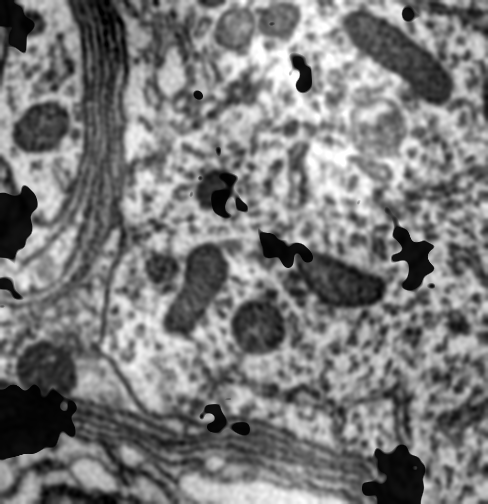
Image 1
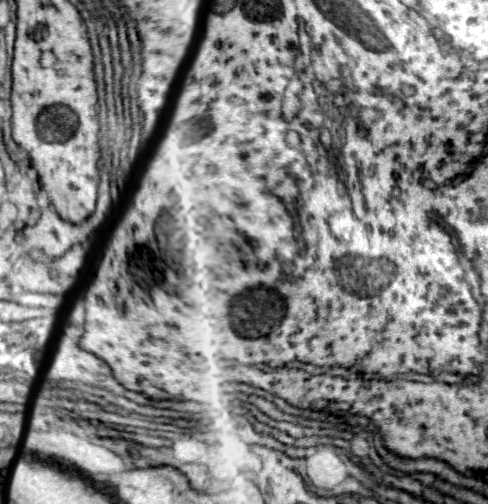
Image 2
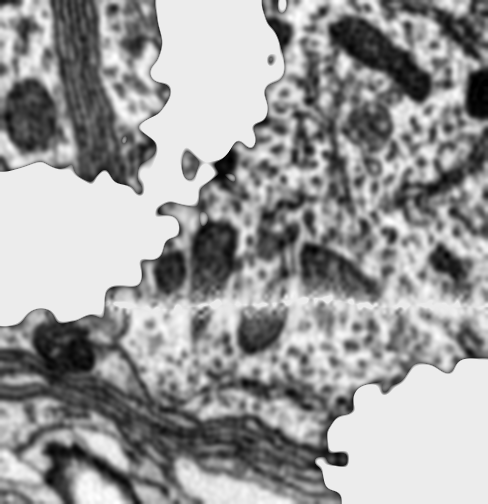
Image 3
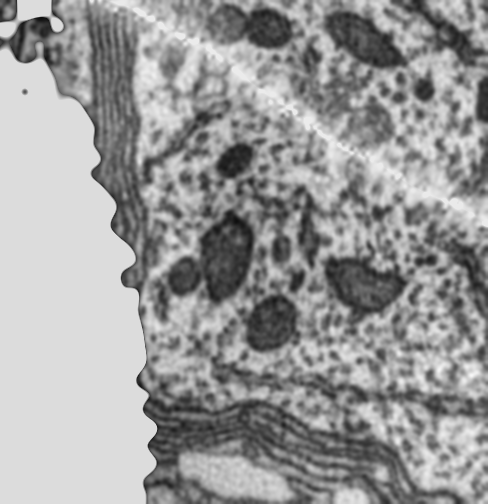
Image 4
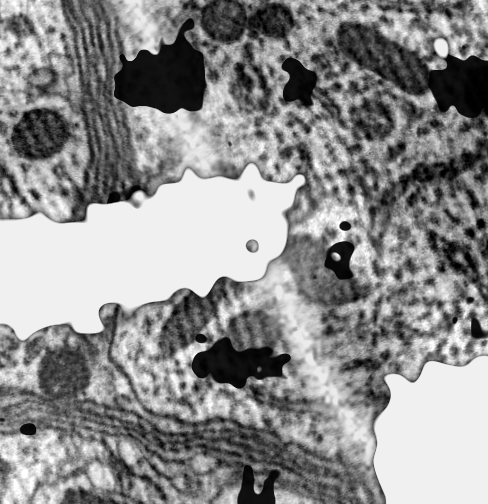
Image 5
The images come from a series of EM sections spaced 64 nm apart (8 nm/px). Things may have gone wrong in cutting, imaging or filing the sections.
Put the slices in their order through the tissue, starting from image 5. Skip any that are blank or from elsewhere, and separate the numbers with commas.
5, 1, 3, 4, 2

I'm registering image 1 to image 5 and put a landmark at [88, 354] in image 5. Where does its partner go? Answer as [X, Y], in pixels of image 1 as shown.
[74, 357]

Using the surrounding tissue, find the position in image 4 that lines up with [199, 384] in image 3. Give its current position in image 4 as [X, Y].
[205, 383]

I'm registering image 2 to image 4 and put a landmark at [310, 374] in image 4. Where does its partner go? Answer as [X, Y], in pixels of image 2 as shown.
[295, 362]

